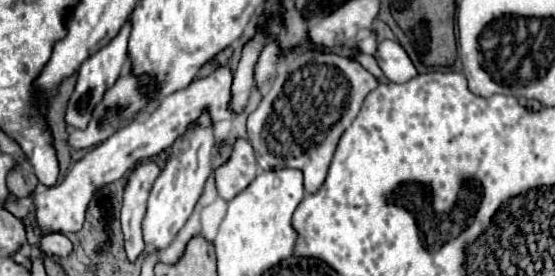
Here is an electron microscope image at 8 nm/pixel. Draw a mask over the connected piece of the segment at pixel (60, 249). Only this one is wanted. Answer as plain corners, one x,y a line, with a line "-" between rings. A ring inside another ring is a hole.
62,233
46,235
46,237
42,237
40,241
42,241
42,251
44,251
46,255
52,255
52,257
54,257
54,255
64,257
64,255
68,255
68,253
72,251
72,243
70,243
68,237
62,235

